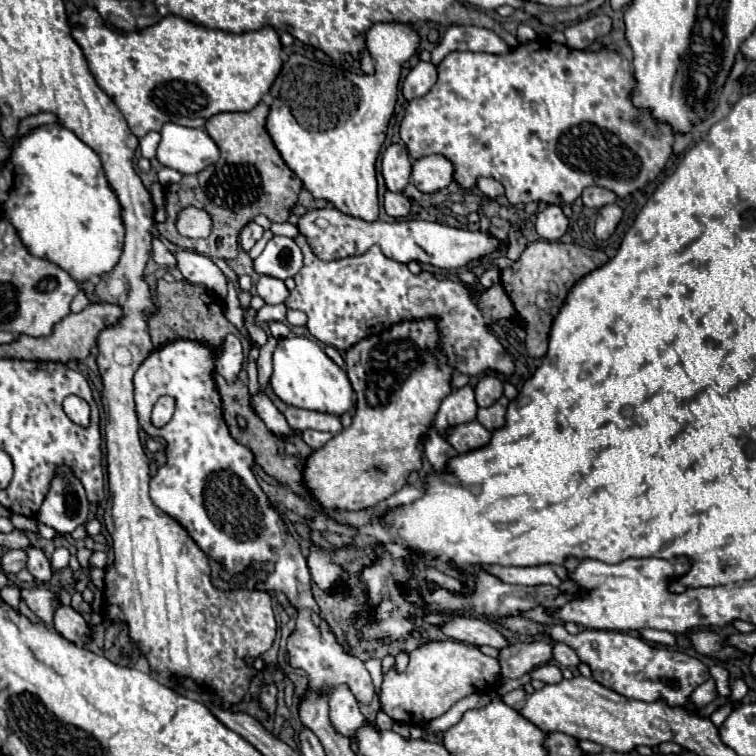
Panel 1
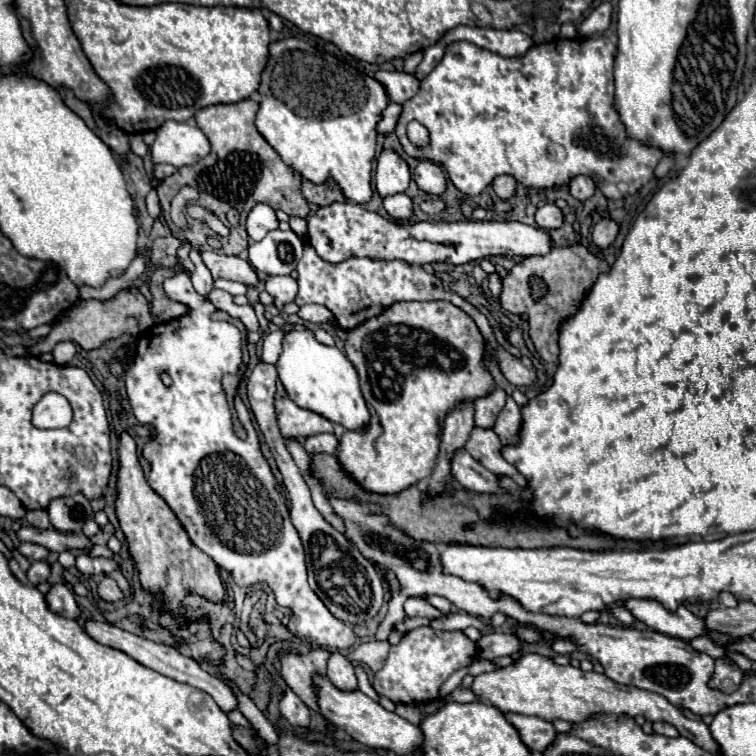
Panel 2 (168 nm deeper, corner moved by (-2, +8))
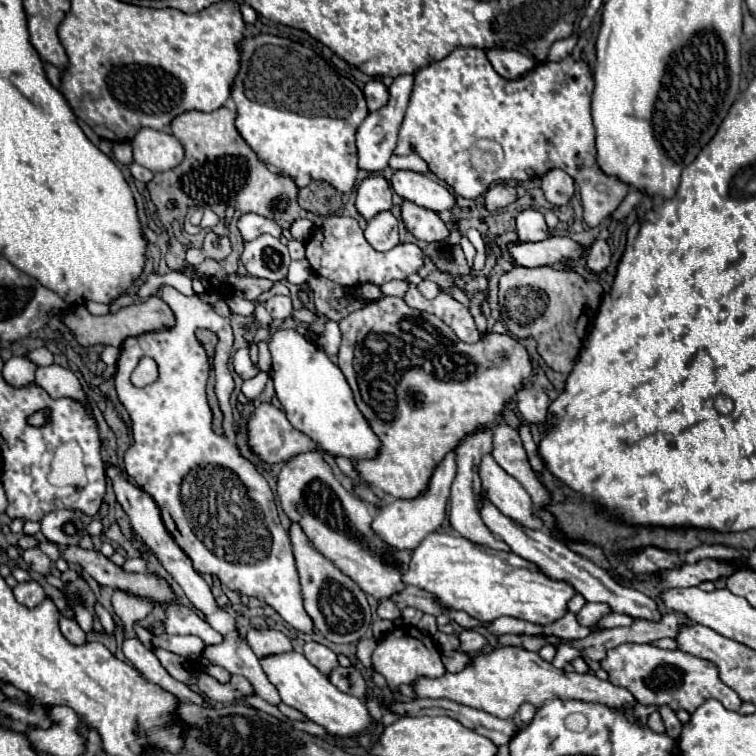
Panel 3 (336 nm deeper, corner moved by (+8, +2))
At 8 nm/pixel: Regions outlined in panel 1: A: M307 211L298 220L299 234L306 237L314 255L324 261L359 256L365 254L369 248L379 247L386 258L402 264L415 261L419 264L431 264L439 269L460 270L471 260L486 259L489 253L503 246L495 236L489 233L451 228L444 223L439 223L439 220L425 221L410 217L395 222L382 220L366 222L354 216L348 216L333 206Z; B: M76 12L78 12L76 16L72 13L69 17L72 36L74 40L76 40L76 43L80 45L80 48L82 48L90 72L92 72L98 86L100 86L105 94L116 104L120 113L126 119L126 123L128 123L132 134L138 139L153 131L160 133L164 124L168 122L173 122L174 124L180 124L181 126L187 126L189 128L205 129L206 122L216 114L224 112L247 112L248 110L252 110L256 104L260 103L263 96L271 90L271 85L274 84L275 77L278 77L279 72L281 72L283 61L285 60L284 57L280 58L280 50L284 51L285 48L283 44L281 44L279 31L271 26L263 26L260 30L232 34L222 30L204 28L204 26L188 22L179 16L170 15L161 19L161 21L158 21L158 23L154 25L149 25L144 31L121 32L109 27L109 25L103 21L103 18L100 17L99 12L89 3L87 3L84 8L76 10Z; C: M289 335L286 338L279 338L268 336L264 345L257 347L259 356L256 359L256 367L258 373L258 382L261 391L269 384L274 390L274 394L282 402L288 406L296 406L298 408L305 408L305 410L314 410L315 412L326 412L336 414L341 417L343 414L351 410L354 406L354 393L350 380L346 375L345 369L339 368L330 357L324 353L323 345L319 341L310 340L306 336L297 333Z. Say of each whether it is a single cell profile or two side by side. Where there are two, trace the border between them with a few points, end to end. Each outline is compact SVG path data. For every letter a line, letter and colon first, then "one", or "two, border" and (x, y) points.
A: one
B: one
C: two, border (277, 340), (272, 353), (272, 371), (268, 380), (269, 383)

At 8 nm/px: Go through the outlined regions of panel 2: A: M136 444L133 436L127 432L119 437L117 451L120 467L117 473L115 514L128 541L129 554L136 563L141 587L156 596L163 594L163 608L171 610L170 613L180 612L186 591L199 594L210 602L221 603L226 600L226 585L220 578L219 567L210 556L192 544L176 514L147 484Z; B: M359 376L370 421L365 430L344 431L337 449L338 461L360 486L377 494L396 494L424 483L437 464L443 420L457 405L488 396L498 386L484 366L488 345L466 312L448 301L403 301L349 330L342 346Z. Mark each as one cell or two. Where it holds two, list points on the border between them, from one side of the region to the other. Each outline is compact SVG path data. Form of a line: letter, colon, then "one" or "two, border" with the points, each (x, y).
A: one
B: one

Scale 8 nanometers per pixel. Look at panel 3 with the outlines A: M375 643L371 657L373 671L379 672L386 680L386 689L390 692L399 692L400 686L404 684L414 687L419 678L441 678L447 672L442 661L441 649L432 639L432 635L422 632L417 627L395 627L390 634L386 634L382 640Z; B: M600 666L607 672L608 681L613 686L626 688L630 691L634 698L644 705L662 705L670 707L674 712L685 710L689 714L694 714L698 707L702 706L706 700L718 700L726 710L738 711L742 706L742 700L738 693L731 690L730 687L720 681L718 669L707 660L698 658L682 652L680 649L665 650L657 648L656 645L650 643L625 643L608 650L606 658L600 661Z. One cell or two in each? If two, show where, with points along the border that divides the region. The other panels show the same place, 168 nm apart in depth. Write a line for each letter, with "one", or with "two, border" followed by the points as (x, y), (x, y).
A: one
B: one

